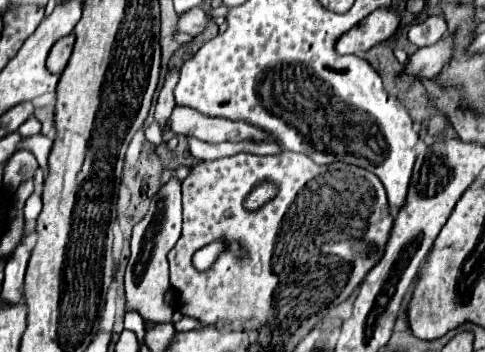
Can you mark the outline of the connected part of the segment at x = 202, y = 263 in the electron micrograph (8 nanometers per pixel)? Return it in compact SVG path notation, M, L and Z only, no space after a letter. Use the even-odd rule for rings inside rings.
M212 242L204 248L200 248L196 254L194 254L194 266L196 270L208 270L208 266L212 266L212 262L218 258L218 254L224 250L224 244L222 242Z

